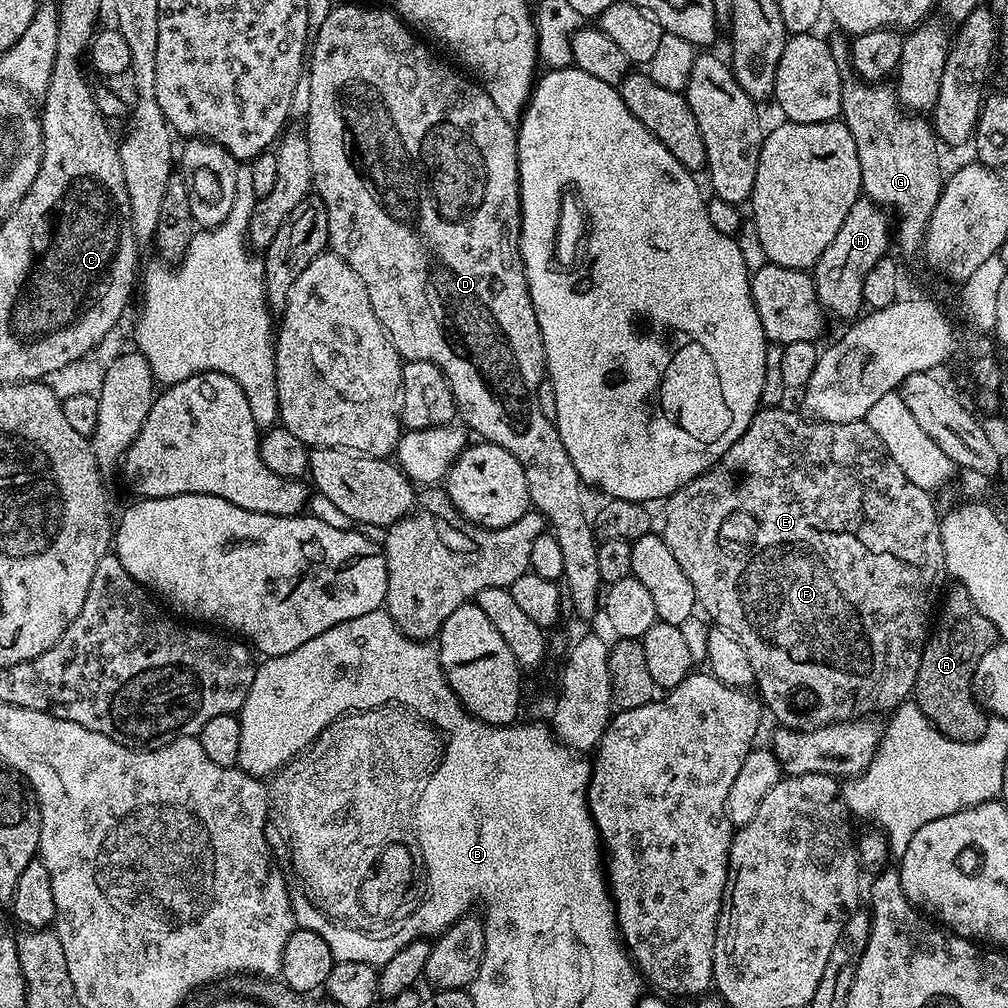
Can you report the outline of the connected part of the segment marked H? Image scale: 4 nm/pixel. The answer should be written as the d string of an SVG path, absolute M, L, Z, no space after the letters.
M870 199L856 200L854 206L850 206L850 214L846 214L846 222L838 226L838 234L834 234L834 242L830 242L826 250L822 250L818 262L810 272L818 302L829 317L856 318L861 315L865 307L862 282L866 280L866 274L876 263L889 255L888 244L890 248L889 213Z

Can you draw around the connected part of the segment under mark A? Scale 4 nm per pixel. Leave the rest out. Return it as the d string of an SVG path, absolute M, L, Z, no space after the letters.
M953 583L951 587L939 601L938 615L931 625L928 641L924 643L914 689L914 703L946 738L980 740L982 734L986 734L990 716L972 695L972 679L974 670L978 670L978 662L982 662L986 650L998 643L998 637L994 622L980 613L964 587L958 583Z

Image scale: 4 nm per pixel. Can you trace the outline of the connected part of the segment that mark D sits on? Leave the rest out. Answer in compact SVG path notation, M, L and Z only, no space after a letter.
M337 3L330 10L330 14L326 14L326 22L322 22L317 36L320 37L317 40L315 37L311 41L310 59L306 64L306 88L308 84L306 139L310 150L314 192L315 195L324 199L324 205L328 211L328 248L335 256L342 257L352 267L354 274L358 274L358 278L362 278L366 286L366 294L370 298L370 306L378 322L392 339L392 345L396 348L397 354L405 361L432 360L435 362L448 378L448 384L452 388L452 397L456 399L459 419L473 433L476 431L480 435L477 437L483 438L489 444L502 446L502 450L510 450L510 454L518 458L526 474L531 507L544 517L552 536L558 538L564 567L562 584L566 589L567 599L569 596L572 599L573 610L582 619L588 620L595 612L597 615L602 604L602 581L598 574L598 554L596 553L598 537L590 523L589 513L588 516L584 513L583 490L585 489L582 487L578 470L574 470L574 462L570 462L570 454L566 454L566 446L562 446L562 438L558 434L555 423L548 420L546 414L542 414L542 410L538 410L536 401L536 391L541 380L546 376L546 365L542 334L538 326L538 318L534 314L534 306L528 293L528 283L524 273L524 263L520 257L520 179L518 178L516 128L510 122L506 122L506 118L502 118L498 106L490 102L490 94L486 94L475 79L469 78L451 63L450 65L443 64L426 45L420 44L421 37L409 28L395 11L387 7L363 8L360 4Z

